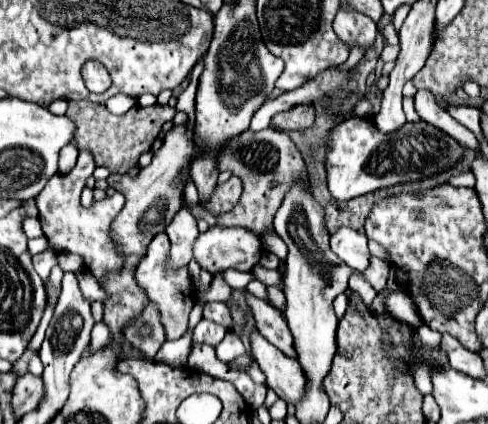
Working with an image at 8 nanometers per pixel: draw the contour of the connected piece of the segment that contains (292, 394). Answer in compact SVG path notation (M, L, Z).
M258 330L250 332L252 358L258 362L260 370L266 376L266 384L286 402L294 404L304 394L304 372L296 358L288 358L280 354L276 346L272 346Z

